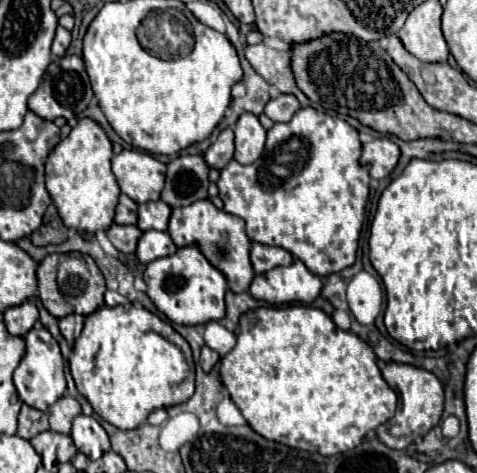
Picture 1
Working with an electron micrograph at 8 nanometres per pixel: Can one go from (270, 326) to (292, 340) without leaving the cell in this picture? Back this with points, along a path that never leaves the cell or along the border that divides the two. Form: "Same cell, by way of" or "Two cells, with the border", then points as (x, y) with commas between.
Same cell, by way of (280, 339)

